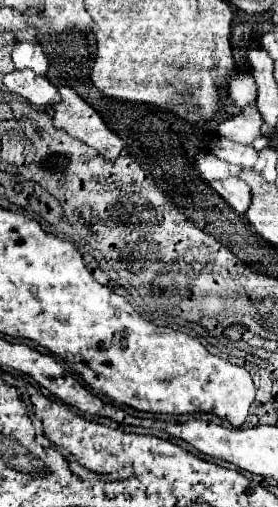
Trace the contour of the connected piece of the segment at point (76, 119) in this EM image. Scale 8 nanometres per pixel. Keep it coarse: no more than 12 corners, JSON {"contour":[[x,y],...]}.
{"contour":[[71,88],[53,106],[53,124],[115,160],[123,140]]}

